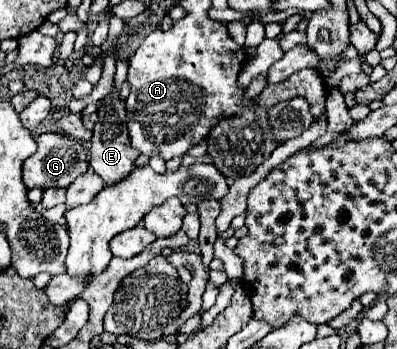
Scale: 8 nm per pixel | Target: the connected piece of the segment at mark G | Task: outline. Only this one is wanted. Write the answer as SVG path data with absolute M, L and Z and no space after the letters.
M42 133L38 135L36 143L38 143L38 151L32 157L28 157L22 165L22 181L28 189L68 187L76 177L86 173L88 159L86 159L86 149L80 141L68 139L66 135L60 135L60 133Z

